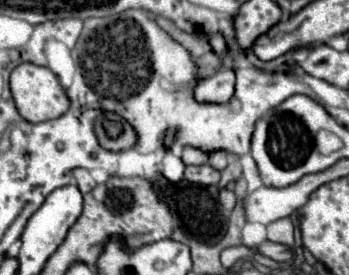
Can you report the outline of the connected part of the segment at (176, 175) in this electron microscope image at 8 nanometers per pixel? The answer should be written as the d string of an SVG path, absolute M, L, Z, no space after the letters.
M166 150L162 164L164 164L164 170L162 170L164 178L166 178L168 182L172 182L172 184L178 184L178 182L182 180L184 168L186 168L186 166L182 164L182 160L178 158L178 154L172 152L172 150Z

